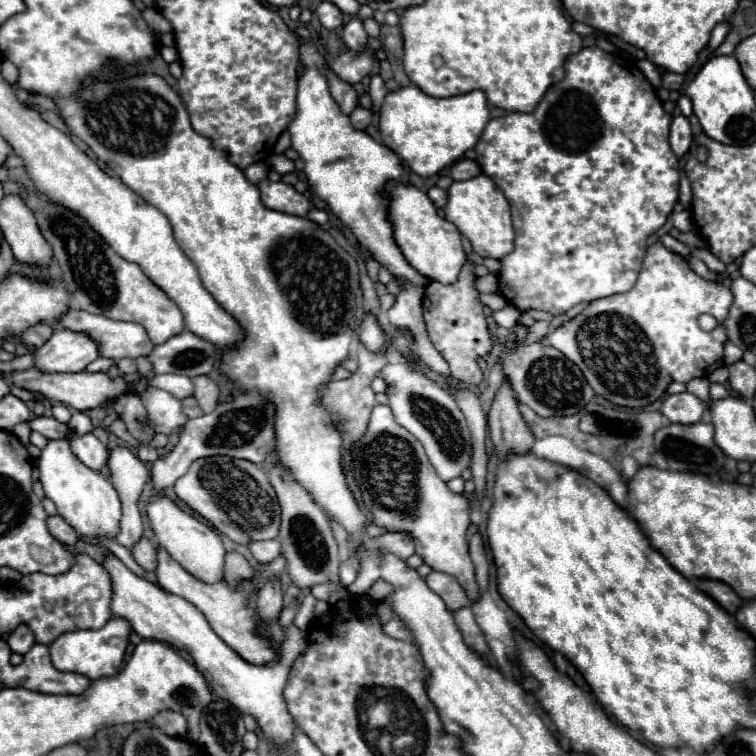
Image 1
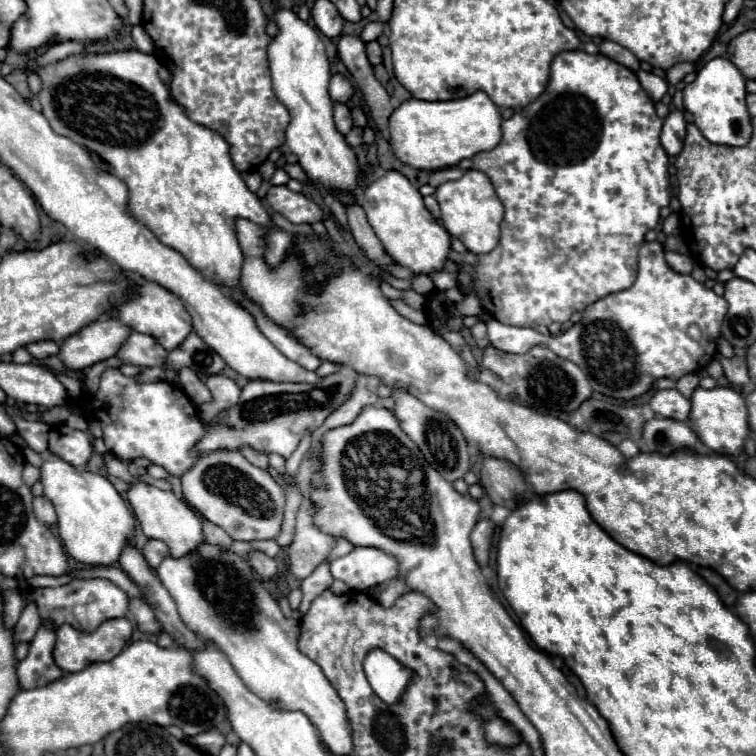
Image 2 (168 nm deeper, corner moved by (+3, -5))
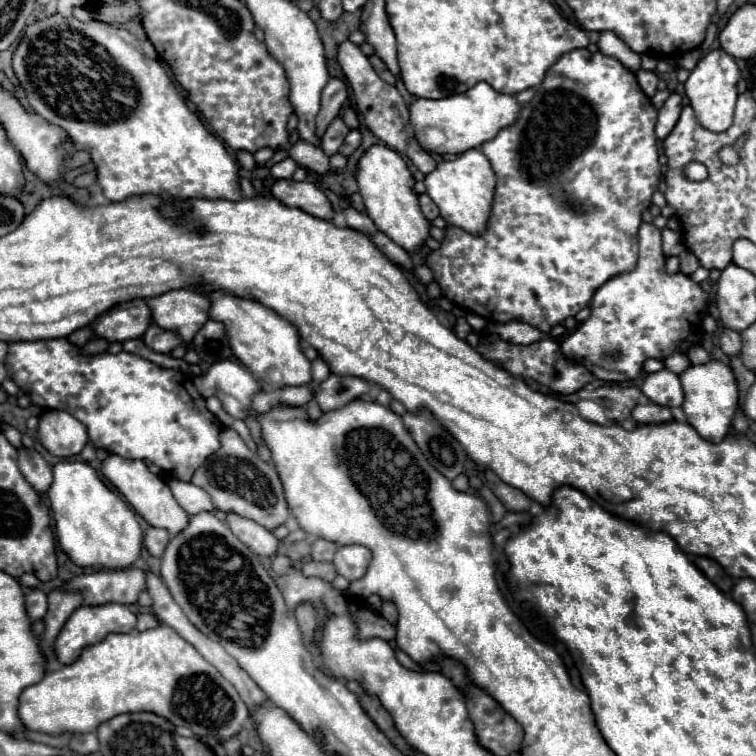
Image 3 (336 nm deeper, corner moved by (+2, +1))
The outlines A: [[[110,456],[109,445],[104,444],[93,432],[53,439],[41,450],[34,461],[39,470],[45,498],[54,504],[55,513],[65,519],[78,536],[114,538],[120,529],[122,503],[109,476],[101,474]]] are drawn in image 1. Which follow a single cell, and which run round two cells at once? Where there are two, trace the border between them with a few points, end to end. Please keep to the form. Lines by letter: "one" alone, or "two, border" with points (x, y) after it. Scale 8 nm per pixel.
A: two, border (69, 438), (68, 441), (72, 452), (83, 463), (100, 472)

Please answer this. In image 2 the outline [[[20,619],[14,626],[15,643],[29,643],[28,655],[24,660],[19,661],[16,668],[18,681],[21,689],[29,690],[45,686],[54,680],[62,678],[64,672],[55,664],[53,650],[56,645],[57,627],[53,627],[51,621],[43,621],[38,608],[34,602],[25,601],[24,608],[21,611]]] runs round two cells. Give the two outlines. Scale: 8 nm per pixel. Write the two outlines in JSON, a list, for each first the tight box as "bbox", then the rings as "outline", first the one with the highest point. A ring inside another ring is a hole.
[{"bbox":[14,601,43,643],"outline":[[[25,601],[20,619],[14,626],[15,643],[31,642],[43,620],[34,602]]]},{"bbox":[16,621,64,690],"outline":[[[43,621],[36,635],[29,642],[28,655],[16,668],[21,689],[29,690],[45,686],[62,678],[64,672],[55,664],[53,650],[56,645],[57,627],[51,621]]]}]

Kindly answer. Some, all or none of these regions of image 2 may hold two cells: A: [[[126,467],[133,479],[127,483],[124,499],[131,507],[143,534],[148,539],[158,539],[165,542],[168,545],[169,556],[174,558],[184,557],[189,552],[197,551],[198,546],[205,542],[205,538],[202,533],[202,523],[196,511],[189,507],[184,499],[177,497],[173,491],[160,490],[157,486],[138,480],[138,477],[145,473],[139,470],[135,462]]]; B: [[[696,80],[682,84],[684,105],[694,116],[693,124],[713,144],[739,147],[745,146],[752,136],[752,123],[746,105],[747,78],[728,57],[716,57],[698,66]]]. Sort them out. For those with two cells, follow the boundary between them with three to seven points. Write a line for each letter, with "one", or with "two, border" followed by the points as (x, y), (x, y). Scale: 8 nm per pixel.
A: one
B: one

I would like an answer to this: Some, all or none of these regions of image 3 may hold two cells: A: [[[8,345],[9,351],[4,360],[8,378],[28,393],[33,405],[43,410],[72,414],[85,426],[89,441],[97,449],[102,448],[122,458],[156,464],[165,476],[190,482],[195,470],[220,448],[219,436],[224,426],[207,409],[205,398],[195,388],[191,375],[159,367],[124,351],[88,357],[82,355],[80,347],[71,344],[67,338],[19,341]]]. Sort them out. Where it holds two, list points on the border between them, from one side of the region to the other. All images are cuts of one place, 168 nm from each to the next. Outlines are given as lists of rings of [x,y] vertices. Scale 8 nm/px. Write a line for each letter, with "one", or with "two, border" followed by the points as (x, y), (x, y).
A: one

